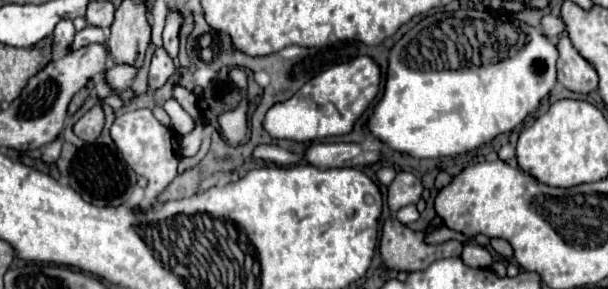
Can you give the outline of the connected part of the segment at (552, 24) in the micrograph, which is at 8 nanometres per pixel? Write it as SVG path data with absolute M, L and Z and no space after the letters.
M544 16L542 18L542 32L548 36L548 38L552 38L552 40L556 40L556 38L560 38L562 36L562 32L566 30L566 24L564 24L564 20L560 18L560 16Z

